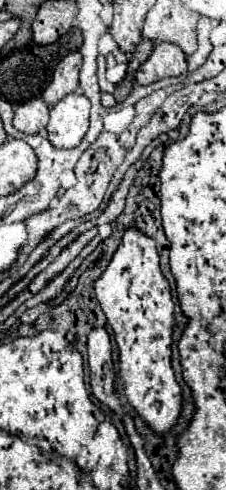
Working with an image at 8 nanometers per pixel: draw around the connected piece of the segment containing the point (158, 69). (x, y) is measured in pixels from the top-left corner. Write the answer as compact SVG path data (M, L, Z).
M158 43L148 61L138 69L136 81L150 85L158 79L178 77L182 73L186 73L186 53L174 43Z

